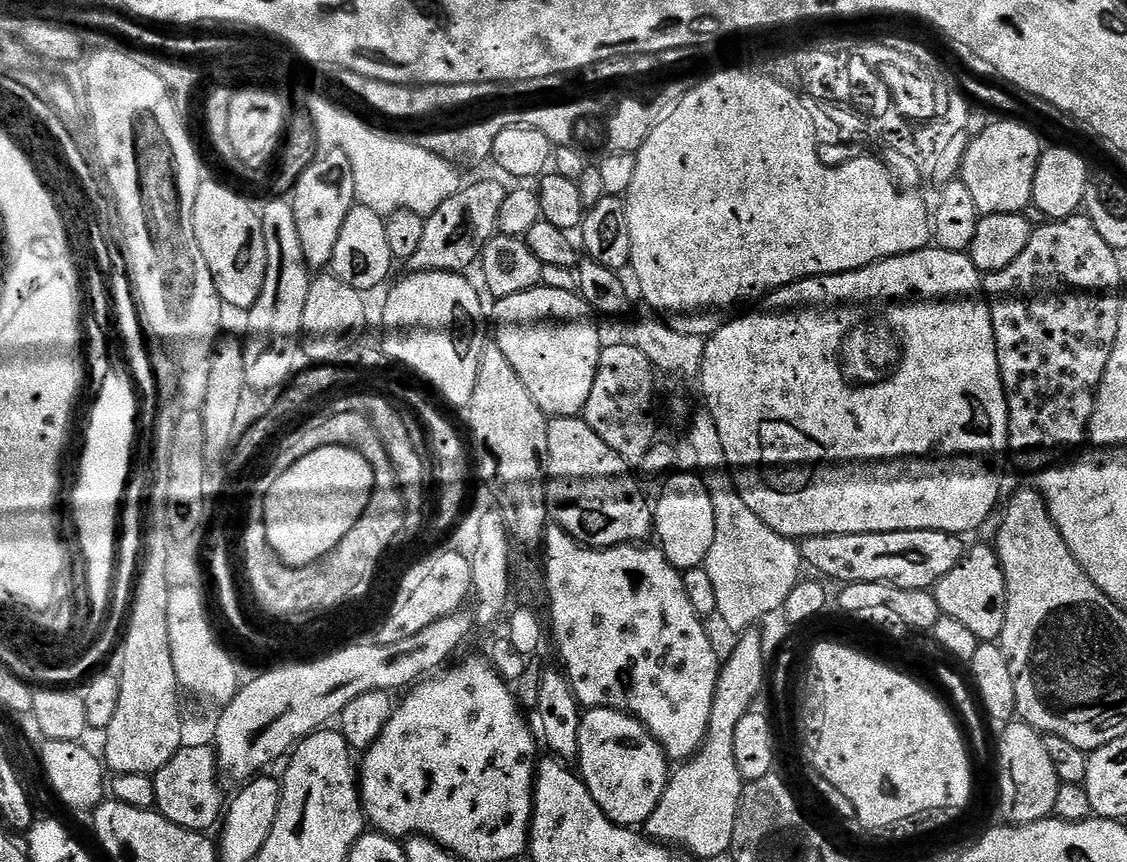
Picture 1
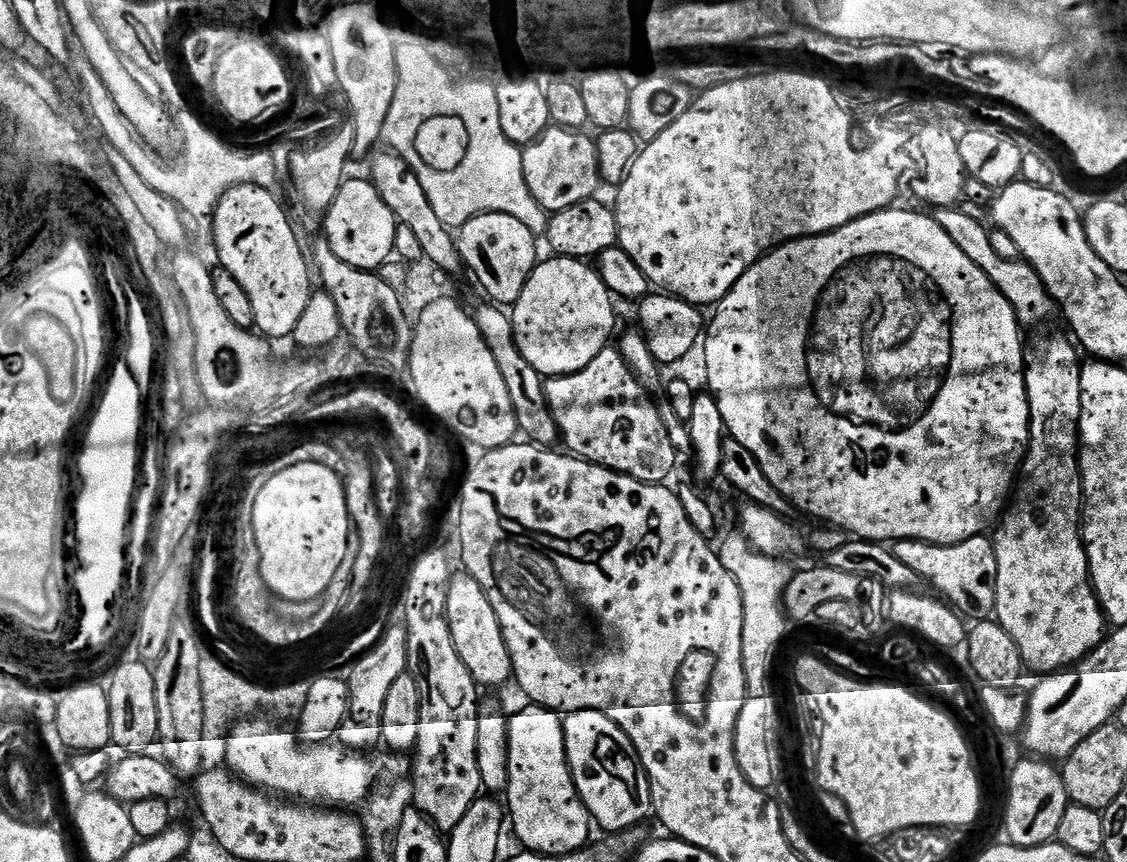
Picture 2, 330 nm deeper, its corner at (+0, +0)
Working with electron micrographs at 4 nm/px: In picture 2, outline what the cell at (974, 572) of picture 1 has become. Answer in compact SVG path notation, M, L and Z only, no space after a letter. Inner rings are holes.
M987 535L972 536L957 544L926 544L923 540L898 540L890 550L921 581L933 584L939 595L961 617L972 622L987 620L996 610L998 558L996 545Z

